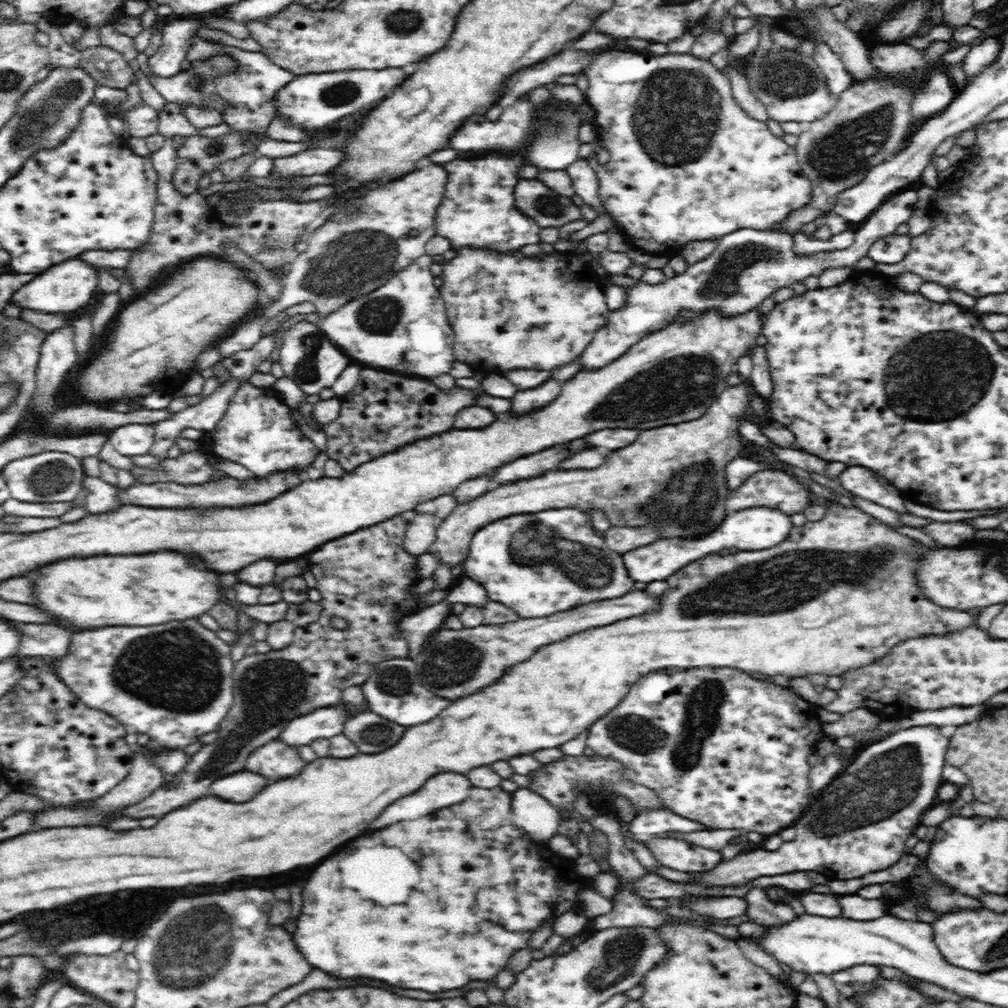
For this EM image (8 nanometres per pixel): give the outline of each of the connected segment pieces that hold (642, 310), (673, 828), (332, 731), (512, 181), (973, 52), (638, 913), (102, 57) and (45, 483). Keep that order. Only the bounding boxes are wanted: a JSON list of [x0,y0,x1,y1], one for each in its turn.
[[581,190,917,369],[629,808,704,843],[279,704,368,746],[436,154,540,250],[963,37,1001,84],[586,891,674,932],[78,46,136,89],[1,451,86,503]]

